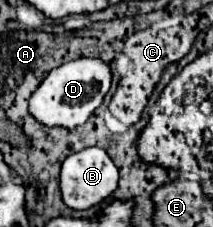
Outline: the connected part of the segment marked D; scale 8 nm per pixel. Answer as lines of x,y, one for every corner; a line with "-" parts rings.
78,57
68,61
48,73
40,87
30,97
30,113
36,121
52,127
78,127
88,121
88,117
102,105
104,95
112,85
112,69
106,61
98,57

